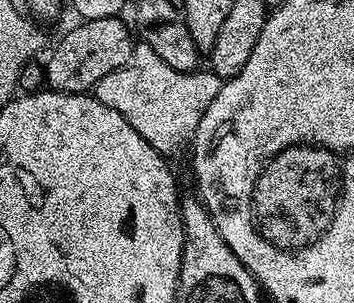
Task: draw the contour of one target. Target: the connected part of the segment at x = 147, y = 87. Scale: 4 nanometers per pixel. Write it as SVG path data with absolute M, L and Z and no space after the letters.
M139 40L132 45L131 58L124 66L97 80L93 96L101 100L101 104L113 108L113 112L121 112L121 116L125 116L132 128L149 140L159 154L172 156L194 139L197 124L201 116L205 116L205 108L213 104L213 96L217 96L220 85L220 77L210 68L182 74L169 68L149 44Z

